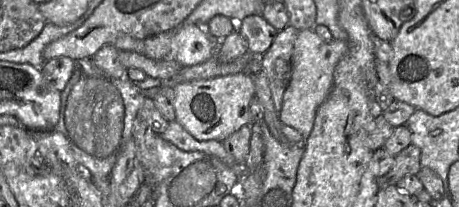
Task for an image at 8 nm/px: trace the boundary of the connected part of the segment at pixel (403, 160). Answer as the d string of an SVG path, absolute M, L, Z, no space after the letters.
M413 144L398 153L390 171L384 176L377 178L379 190L388 186L396 186L399 181L408 175L418 175L422 168L420 158L421 150Z

